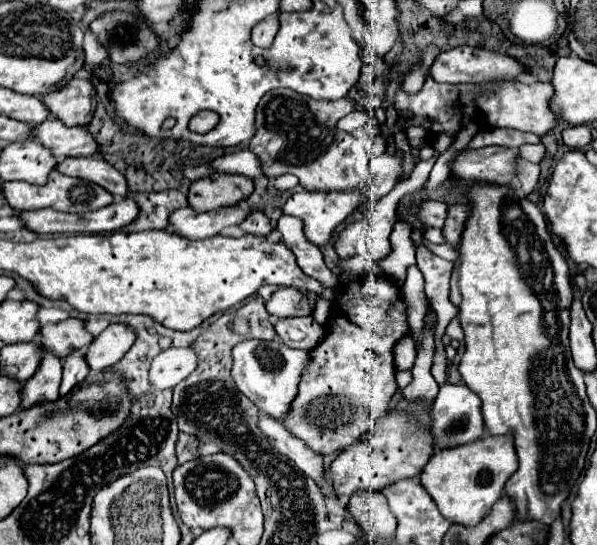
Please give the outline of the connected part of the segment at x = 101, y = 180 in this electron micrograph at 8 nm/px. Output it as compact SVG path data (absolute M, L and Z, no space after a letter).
M70 157L70 159L62 159L56 165L56 169L60 173L64 173L64 175L80 177L80 179L98 183L100 187L104 187L112 195L120 195L120 197L128 195L128 185L126 185L124 175L118 173L104 159L96 159L96 157Z

